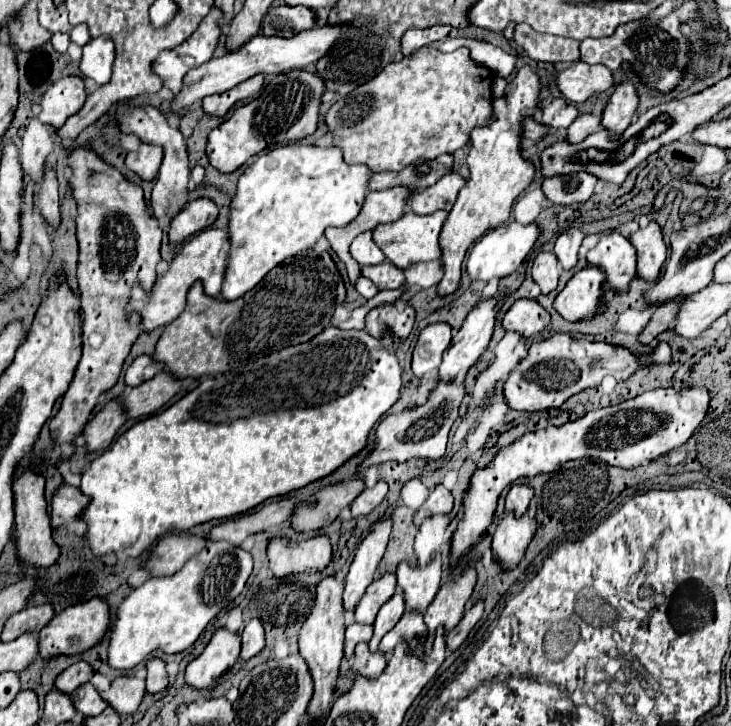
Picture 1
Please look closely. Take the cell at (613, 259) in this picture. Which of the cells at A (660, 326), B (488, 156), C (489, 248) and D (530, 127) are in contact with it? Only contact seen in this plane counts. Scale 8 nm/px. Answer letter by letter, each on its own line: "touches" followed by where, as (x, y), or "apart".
A: apart
B: apart
C: apart
D: apart

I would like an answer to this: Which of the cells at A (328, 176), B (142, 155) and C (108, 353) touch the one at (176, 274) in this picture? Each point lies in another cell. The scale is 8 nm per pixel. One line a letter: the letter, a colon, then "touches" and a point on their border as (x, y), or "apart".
A: touches (227, 261)
B: apart
C: touches (142, 289)

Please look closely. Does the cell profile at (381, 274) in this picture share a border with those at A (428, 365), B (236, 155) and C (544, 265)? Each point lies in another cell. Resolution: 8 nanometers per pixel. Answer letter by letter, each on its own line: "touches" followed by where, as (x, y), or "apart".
A: apart
B: apart
C: apart

